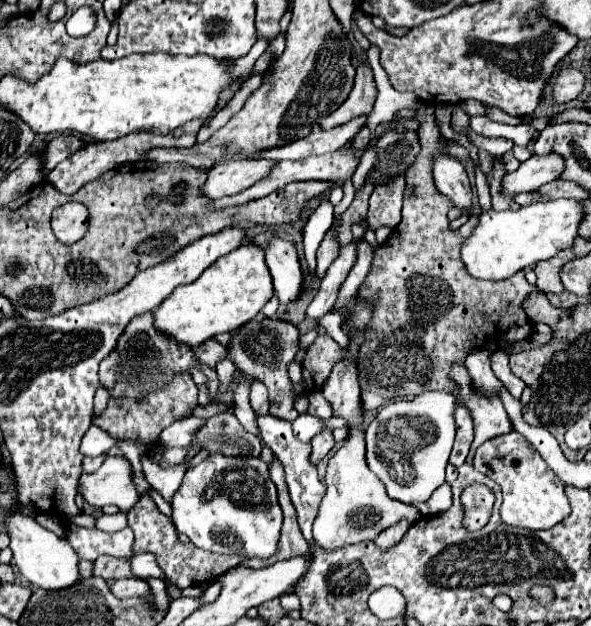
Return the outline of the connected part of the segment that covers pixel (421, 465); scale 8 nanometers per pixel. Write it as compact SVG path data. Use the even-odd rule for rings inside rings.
M430 391L414 397L412 401L388 403L378 411L366 429L366 461L370 471L386 485L392 499L404 503L424 503L430 499L434 489L444 483L444 469L448 465L456 433L454 413L458 407L456 397L450 393ZM424 427L428 427L428 431L424 431Z

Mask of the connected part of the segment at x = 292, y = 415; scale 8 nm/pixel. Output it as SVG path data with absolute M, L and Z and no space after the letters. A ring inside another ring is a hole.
M258 317L248 321L244 329L236 329L232 333L232 341L228 343L228 357L232 363L246 375L254 377L256 381L264 383L270 391L270 413L274 417L294 421L298 417L298 411L294 409L294 387L288 377L288 365L294 361L300 345L298 345L300 331L296 325L282 321L282 319L270 319L270 317Z

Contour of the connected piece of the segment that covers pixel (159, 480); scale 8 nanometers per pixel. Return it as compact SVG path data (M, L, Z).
M194 447L194 449L188 453L182 465L174 465L174 467L166 467L166 469L162 469L162 467L150 463L150 461L148 461L148 455L146 455L146 457L142 459L146 481L148 481L156 491L160 491L160 495L162 495L168 503L172 503L172 497L174 497L176 489L180 487L180 481L182 481L184 473L186 473L188 469L190 459L192 459L194 455L197 455L199 451L200 449L198 449L198 447Z

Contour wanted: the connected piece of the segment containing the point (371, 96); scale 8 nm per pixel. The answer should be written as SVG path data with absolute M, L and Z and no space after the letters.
M360 61L356 67L356 79L354 79L354 87L350 91L350 97L334 113L324 117L320 121L320 127L332 129L332 127L338 127L342 123L348 123L350 119L354 119L358 115L368 115L374 107L376 93L378 91L376 91L372 69L366 61Z

